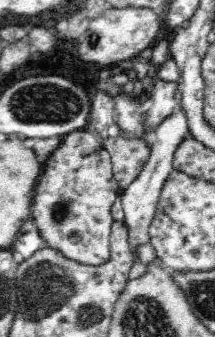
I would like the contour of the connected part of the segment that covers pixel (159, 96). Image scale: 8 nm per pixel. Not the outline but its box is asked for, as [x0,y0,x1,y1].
[146,78,181,130]

